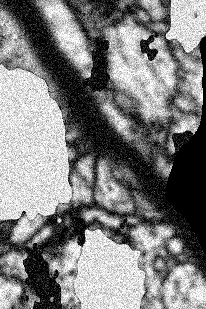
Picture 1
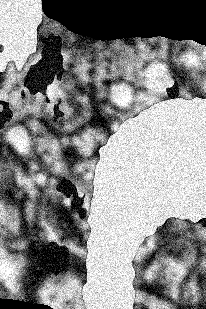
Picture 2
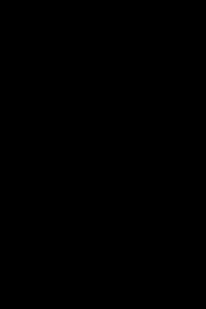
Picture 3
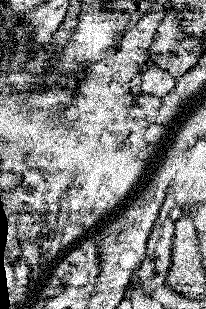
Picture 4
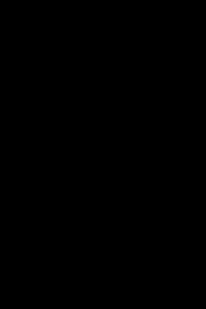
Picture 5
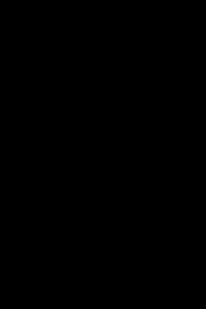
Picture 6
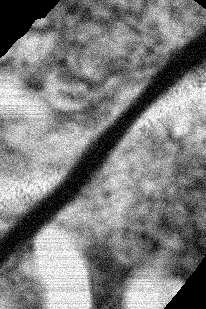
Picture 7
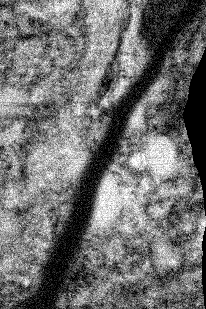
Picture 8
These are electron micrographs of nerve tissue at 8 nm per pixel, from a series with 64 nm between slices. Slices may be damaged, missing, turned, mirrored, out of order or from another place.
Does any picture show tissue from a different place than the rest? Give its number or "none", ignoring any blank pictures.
1

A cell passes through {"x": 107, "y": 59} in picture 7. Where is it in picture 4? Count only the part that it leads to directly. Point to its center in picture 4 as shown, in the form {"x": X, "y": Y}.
{"x": 186, "y": 269}

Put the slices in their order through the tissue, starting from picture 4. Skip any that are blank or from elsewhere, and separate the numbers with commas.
4, 7, 8, 2

